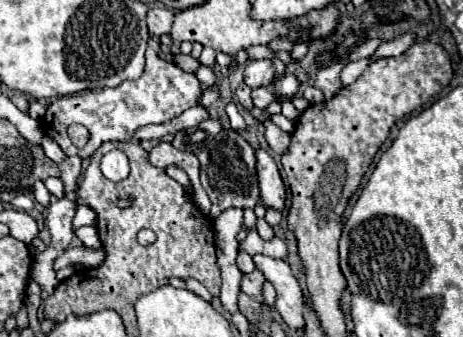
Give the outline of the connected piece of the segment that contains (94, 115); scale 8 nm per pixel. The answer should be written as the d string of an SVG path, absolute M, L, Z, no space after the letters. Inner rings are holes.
M150 40L148 42L148 54L146 54L146 68L138 80L126 80L118 88L102 88L100 92L80 92L72 96L62 96L54 100L48 110L52 112L50 128L56 130L54 140L60 144L66 156L80 156L90 158L102 142L108 140L130 140L134 132L146 124L164 124L172 118L180 116L184 110L196 106L202 90L200 82L194 74L184 72L172 62L162 60L160 56L160 44ZM70 124L84 124L90 130L90 140L84 148L76 148L68 138L68 126Z

